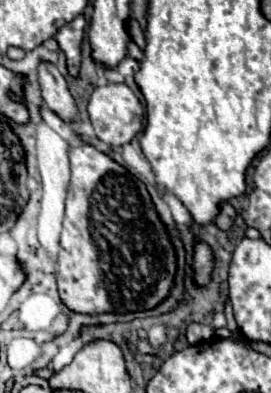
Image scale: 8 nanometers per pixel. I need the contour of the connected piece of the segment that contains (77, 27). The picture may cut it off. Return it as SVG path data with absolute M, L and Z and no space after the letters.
M76 16L72 22L60 26L54 36L60 50L66 54L68 70L72 76L78 74L78 66L80 66L80 44L84 38L84 26L86 26L84 16Z

